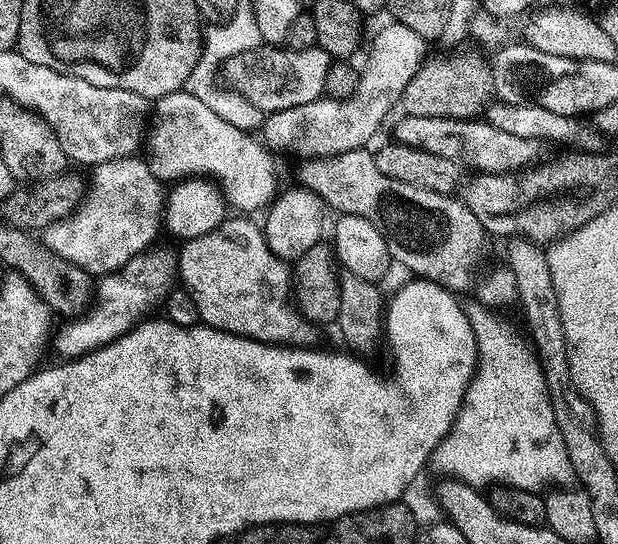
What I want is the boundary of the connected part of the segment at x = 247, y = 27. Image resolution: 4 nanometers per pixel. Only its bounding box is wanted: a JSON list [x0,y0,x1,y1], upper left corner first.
[187,18,266,134]

